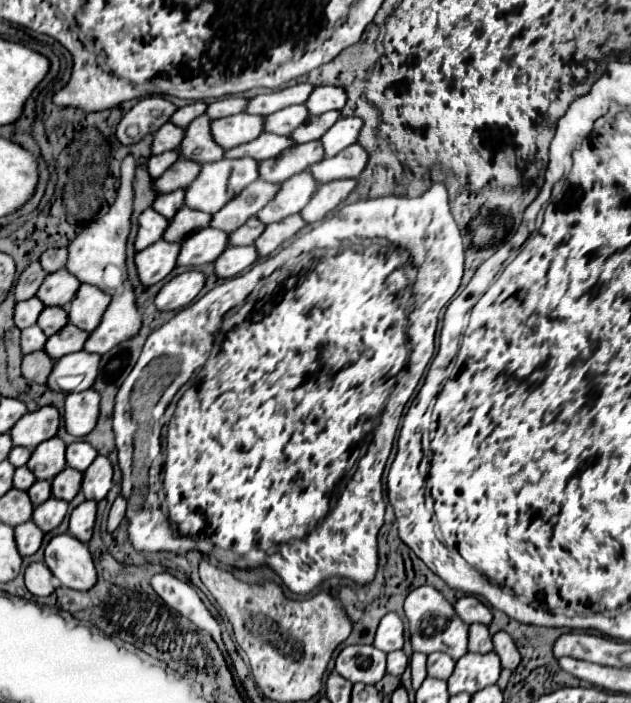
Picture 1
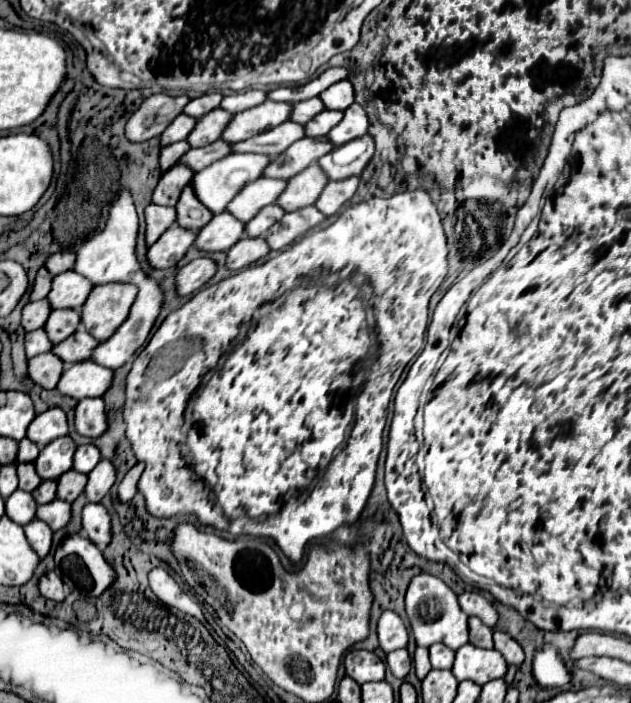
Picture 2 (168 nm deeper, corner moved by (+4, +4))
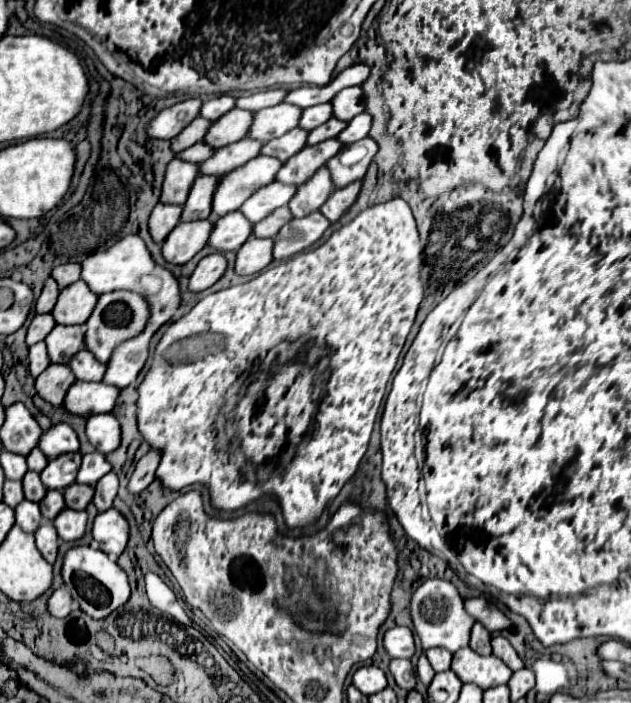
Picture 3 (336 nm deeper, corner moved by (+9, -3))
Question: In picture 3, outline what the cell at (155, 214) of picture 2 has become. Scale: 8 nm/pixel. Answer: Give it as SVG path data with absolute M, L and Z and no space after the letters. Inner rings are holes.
M158 203L148 219L148 229L150 235L154 239L154 243L162 243L168 233L180 223L180 213L182 213L182 205L162 205Z

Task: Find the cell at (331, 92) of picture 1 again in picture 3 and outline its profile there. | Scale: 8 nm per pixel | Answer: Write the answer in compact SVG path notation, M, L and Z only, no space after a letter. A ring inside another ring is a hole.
M350 87L350 89L340 91L334 97L332 107L334 107L334 117L338 117L338 119L342 119L342 121L348 123L352 117L356 117L358 113L364 111L362 89L360 87Z

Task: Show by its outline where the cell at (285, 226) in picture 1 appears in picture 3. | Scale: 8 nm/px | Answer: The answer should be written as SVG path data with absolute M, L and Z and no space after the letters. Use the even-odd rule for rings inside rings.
M314 211L302 219L288 221L274 237L274 261L282 261L304 251L316 243L328 227L330 221L320 211Z

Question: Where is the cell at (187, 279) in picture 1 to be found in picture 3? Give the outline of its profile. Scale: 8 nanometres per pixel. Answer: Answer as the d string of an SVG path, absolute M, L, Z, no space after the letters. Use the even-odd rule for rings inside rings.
M212 253L208 257L204 257L196 269L192 271L190 275L190 281L188 281L188 289L198 293L198 291L204 291L208 287L212 287L220 277L222 273L226 271L226 259L218 253Z

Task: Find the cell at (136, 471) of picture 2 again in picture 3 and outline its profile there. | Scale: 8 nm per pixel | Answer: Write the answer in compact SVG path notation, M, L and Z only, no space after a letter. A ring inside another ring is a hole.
M148 451L138 463L136 463L136 469L128 481L128 491L130 493L140 493L144 491L152 481L154 481L154 471L158 467L158 461L160 461L160 453L158 451Z

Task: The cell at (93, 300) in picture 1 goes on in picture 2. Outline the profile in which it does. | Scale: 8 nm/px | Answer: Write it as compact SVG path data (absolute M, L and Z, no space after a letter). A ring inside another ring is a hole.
M101 284L95 286L91 298L81 308L81 322L85 330L97 340L109 340L115 330L127 320L131 304L137 298L133 284Z

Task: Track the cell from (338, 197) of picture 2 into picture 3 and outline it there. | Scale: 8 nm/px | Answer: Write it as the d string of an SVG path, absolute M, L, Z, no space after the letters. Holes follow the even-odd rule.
M350 183L342 189L336 189L328 199L326 203L320 207L320 213L330 221L330 223L336 223L346 211L348 207L356 201L358 193L360 193L360 185L362 183Z

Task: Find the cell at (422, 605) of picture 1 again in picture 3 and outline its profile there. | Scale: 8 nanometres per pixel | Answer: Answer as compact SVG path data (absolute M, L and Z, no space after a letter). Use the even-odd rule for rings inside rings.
M428 579L418 585L418 589L410 597L410 617L424 651L428 651L430 647L442 647L450 653L456 653L458 649L468 645L470 629L474 625L474 619L464 611L460 593L450 581L444 579Z

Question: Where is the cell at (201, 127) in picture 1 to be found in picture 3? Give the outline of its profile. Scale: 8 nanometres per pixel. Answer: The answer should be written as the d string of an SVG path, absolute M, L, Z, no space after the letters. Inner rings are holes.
M232 109L226 115L222 115L220 119L216 119L210 129L204 135L204 143L210 145L212 149L218 149L222 145L240 141L246 137L246 131L252 125L252 117L254 113L250 111L242 111L242 109Z

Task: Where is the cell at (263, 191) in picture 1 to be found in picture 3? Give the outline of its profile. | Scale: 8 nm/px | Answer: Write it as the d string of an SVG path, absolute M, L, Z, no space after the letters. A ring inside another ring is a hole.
M274 181L274 183L266 185L266 187L258 189L250 197L250 201L246 201L238 211L242 211L250 223L258 223L270 211L286 205L292 199L294 193L296 193L296 187L294 185L284 185L284 183Z

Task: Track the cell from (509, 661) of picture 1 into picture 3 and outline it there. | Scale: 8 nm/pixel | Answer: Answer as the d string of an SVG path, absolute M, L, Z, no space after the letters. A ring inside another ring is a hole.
M494 637L492 639L492 653L502 659L512 671L520 671L524 667L522 659L518 657L518 653L514 651L514 647L504 639L504 637Z

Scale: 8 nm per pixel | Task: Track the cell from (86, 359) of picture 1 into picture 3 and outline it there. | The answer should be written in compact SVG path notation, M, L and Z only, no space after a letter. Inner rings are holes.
M74 381L64 397L64 407L74 413L88 417L90 413L110 413L116 405L120 389L114 385L106 385L102 381Z

